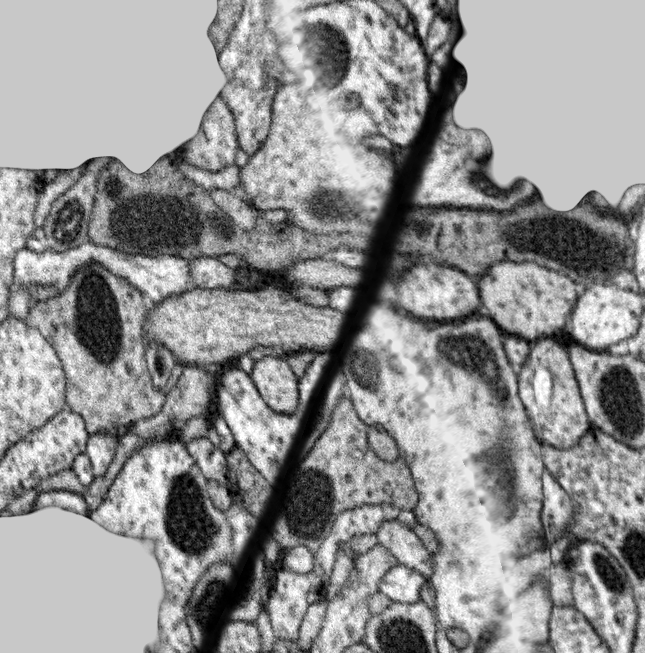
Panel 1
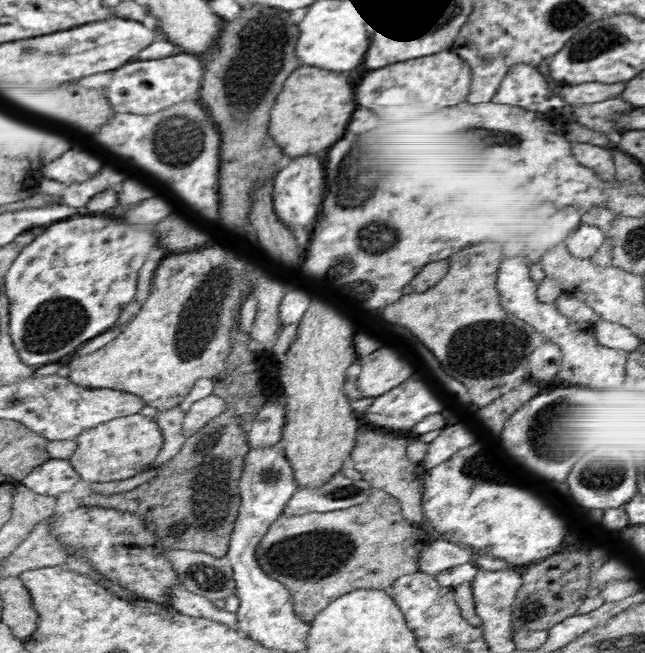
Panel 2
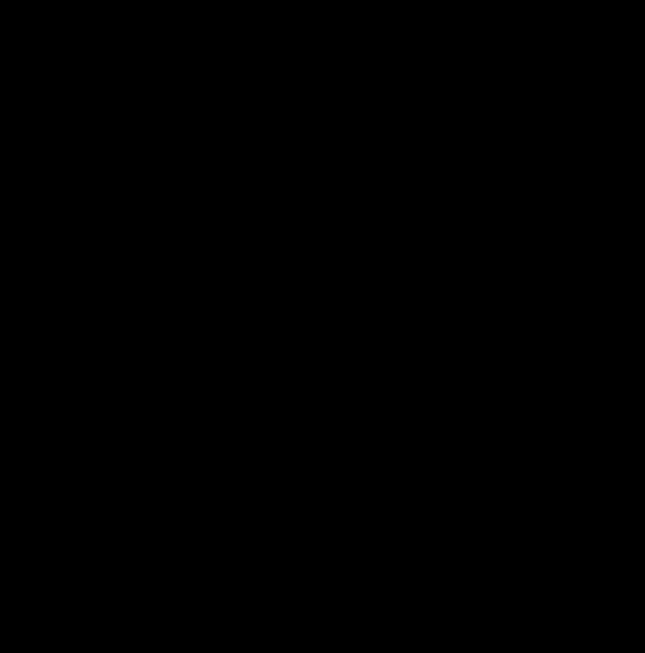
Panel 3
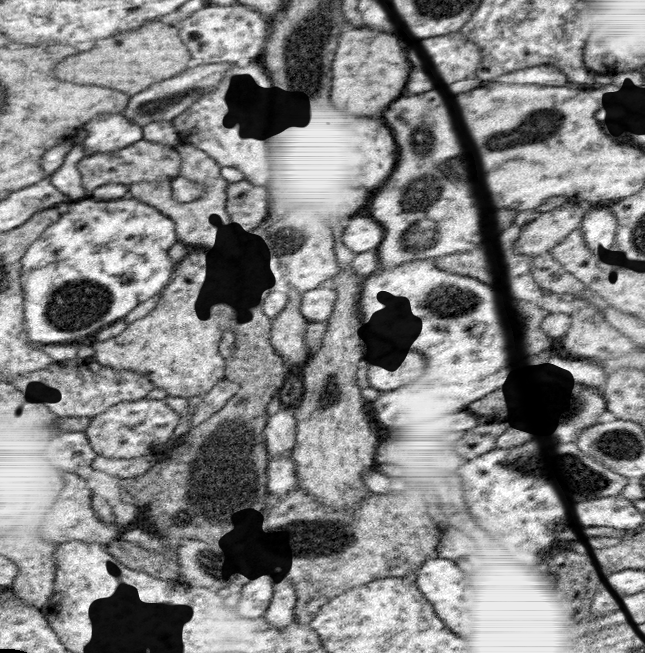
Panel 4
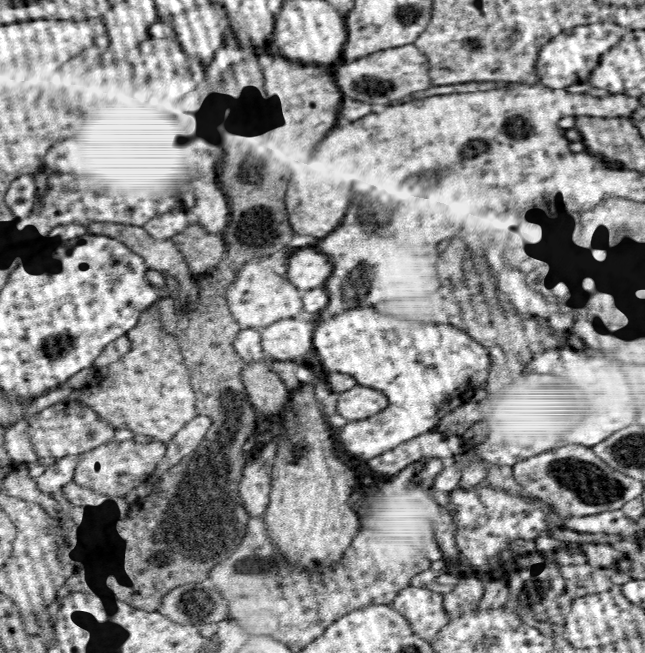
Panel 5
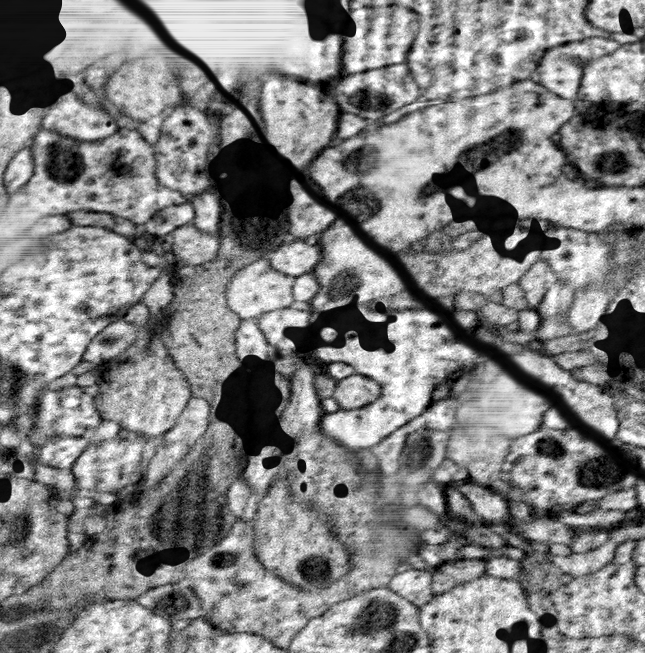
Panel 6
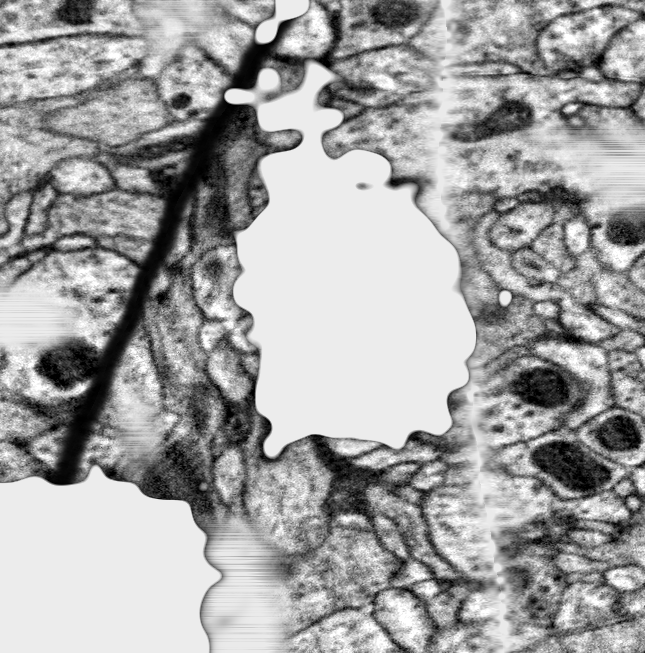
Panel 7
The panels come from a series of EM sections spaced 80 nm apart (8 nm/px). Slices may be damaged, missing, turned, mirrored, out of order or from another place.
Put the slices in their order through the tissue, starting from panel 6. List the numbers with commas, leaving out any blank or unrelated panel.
6, 5, 7, 4, 1, 2

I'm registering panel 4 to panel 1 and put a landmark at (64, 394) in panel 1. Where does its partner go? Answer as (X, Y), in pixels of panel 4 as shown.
(398, 578)

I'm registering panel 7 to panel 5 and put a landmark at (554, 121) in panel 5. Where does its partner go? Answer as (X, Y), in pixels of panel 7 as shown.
(553, 108)

